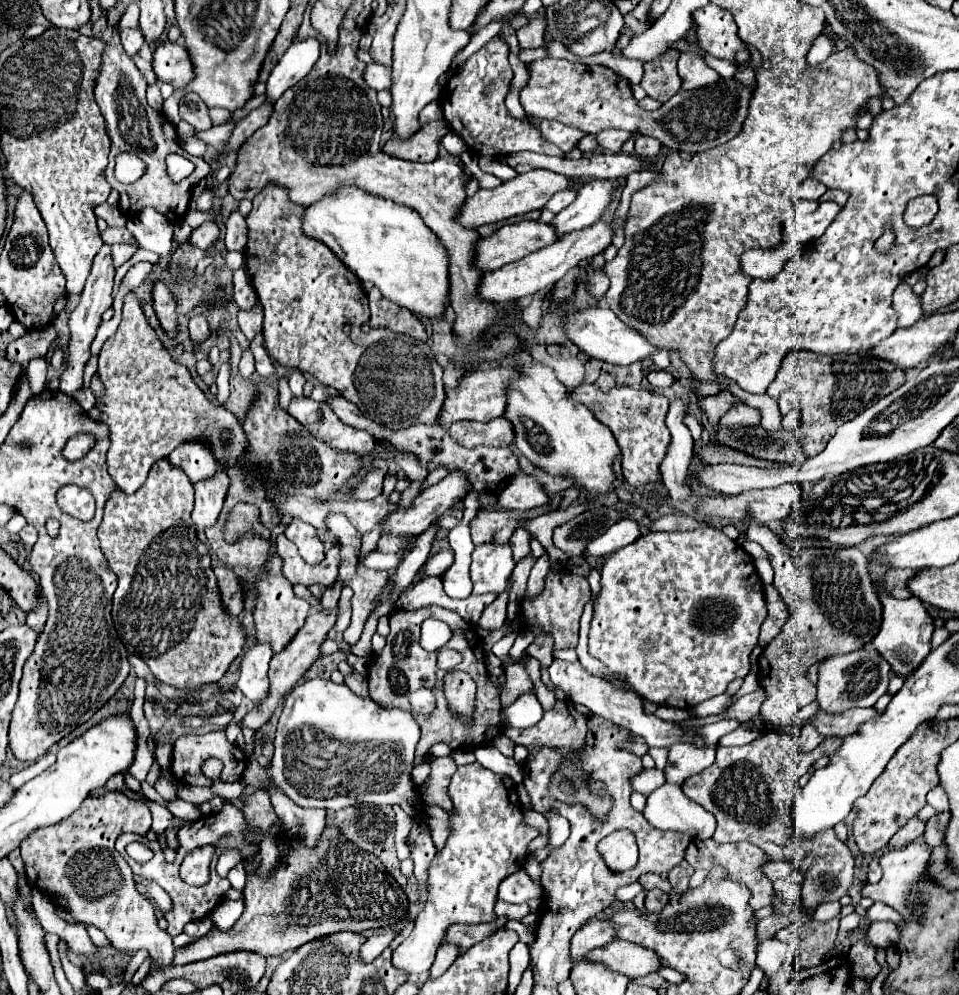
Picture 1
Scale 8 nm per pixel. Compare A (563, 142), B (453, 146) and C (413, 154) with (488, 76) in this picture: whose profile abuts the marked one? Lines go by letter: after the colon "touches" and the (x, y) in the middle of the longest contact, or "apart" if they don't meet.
A: touches (547, 140)
B: touches (461, 138)
C: touches (447, 123)

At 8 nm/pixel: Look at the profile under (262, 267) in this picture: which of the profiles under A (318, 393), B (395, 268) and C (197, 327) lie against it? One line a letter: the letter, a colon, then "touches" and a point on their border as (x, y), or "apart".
A: touches (321, 382)
B: touches (329, 248)
C: apart

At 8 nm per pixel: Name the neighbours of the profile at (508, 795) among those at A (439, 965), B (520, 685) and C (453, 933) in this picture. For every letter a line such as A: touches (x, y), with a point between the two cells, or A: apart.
A: touches (434, 957)
B: apart
C: touches (468, 924)

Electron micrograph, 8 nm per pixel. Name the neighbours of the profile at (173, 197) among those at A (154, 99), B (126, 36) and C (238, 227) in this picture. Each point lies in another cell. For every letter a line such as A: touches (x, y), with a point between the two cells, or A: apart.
A: touches (147, 101)
B: touches (122, 45)
C: apart

